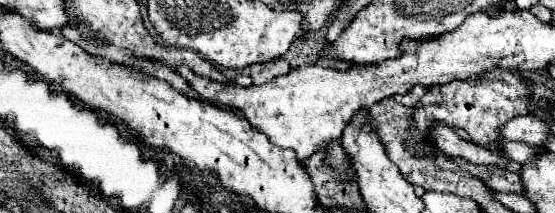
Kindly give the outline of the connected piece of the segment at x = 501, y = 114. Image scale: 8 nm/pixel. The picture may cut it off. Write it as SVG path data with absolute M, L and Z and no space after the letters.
M493 68L485 76L471 76L467 80L453 80L443 86L429 88L427 94L419 100L419 104L413 108L413 124L409 130L409 136L403 140L403 146L419 156L423 146L431 146L429 158L435 162L437 168L441 170L453 170L453 172L465 172L465 166L457 164L451 156L447 156L443 150L439 150L431 138L429 132L437 122L447 124L449 128L463 128L471 142L487 148L499 156L505 156L503 148L499 148L499 142L505 140L501 134L501 126L507 124L511 118L521 116L521 114L531 114L529 108L531 102L531 86L527 86L525 78L517 76L515 72L507 72L503 68Z

